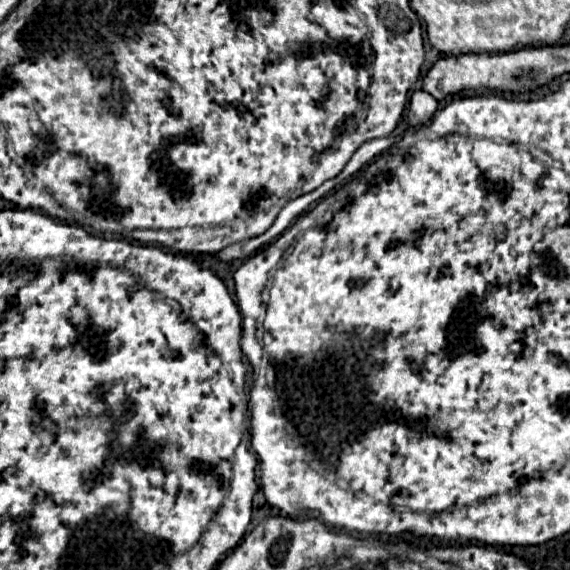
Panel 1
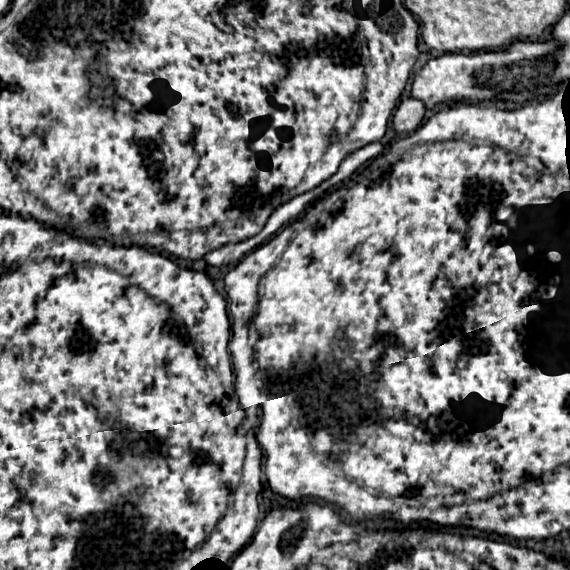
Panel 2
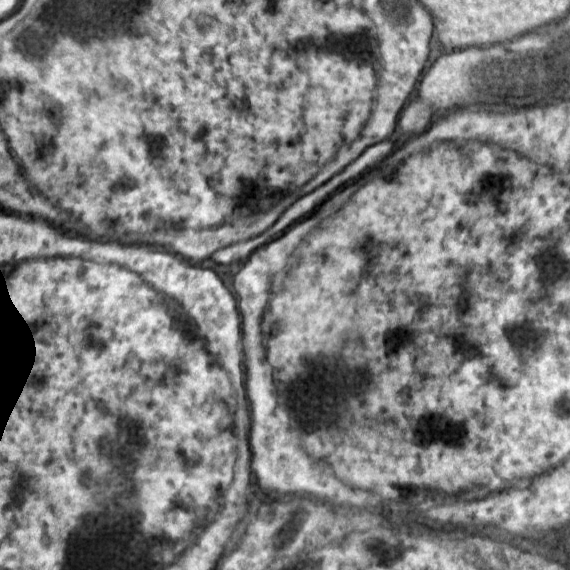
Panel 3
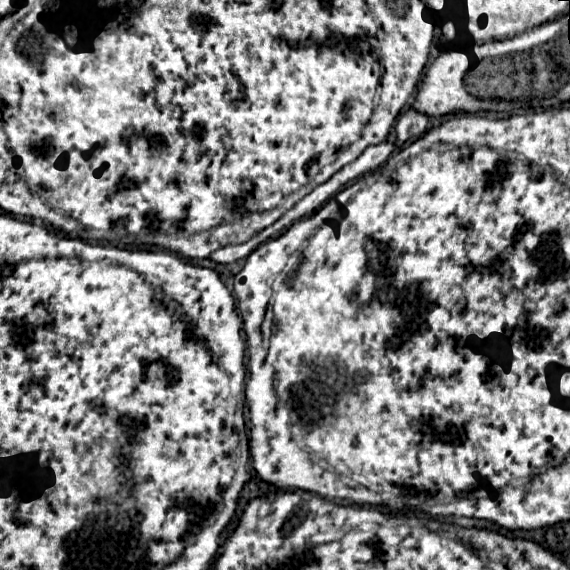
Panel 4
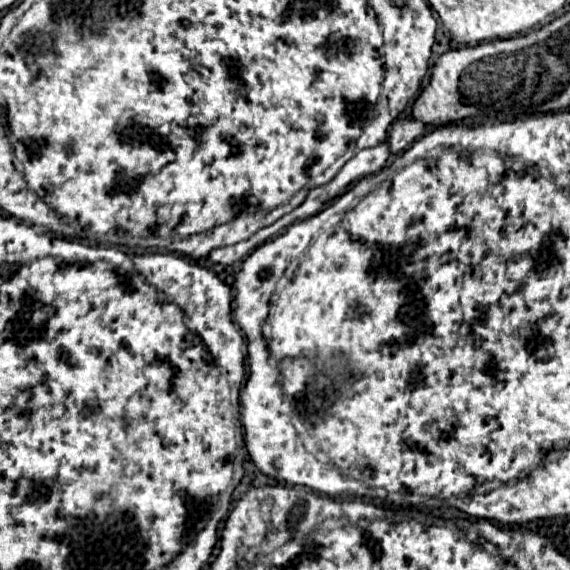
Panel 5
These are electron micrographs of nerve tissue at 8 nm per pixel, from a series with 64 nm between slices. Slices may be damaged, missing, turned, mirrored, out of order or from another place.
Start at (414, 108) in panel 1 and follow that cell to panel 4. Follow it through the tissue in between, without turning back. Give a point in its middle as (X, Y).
(411, 125)

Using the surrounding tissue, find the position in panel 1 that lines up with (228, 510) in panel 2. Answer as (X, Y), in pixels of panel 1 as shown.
(218, 512)

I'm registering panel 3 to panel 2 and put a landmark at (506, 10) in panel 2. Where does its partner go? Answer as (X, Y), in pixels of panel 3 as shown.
(516, 8)

